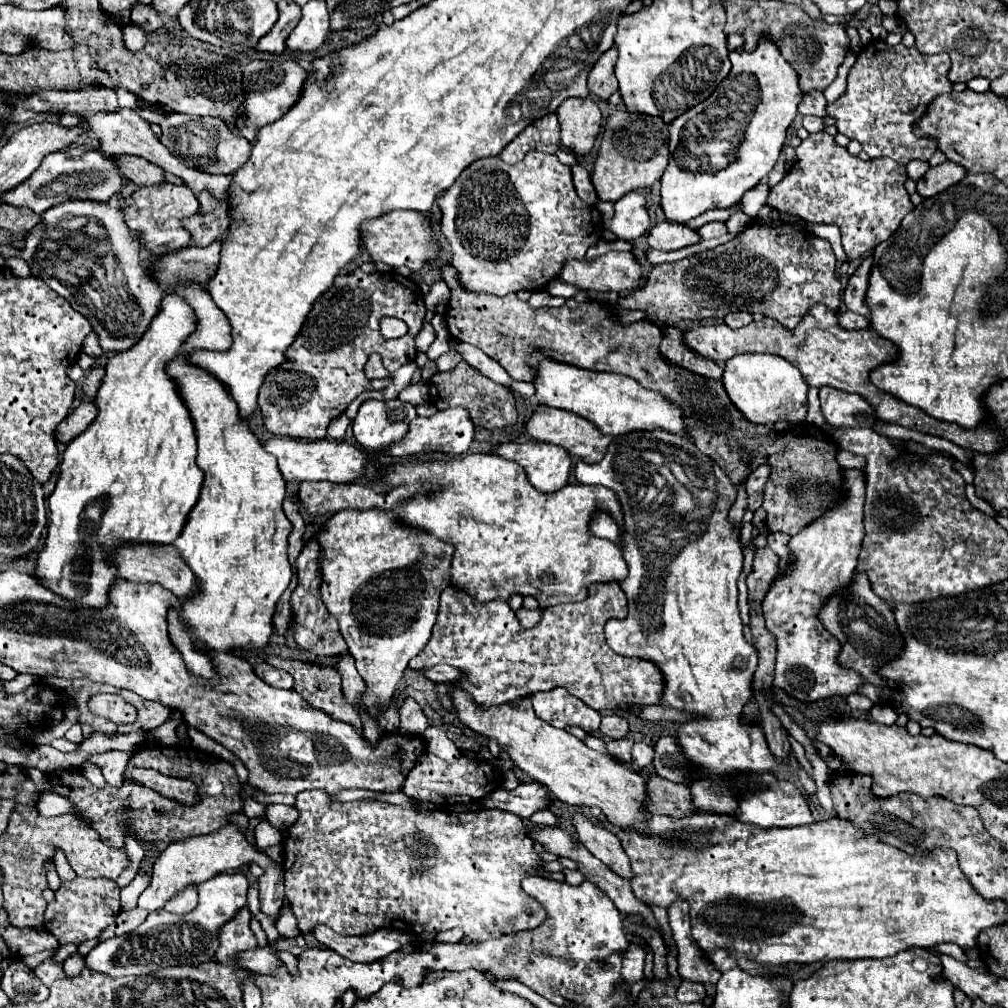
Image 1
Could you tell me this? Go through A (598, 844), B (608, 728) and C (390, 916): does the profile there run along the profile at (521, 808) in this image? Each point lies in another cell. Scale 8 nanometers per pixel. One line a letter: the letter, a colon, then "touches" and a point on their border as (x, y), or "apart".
A: apart
B: apart
C: touches (505, 811)

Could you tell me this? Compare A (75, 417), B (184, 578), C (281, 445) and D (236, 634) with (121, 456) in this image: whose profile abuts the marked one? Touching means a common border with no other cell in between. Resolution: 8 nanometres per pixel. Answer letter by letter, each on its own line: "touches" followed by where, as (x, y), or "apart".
A: touches (89, 424)
B: touches (141, 543)
C: apart
D: touches (196, 443)

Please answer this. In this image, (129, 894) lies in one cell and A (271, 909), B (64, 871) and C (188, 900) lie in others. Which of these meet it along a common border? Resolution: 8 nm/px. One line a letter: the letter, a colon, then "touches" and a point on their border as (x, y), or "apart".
A: apart
B: apart
C: apart

